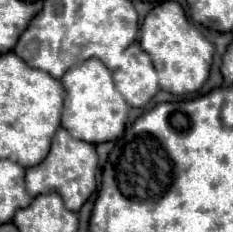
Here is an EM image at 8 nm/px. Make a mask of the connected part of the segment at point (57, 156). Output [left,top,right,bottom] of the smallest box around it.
[26,127,98,211]

